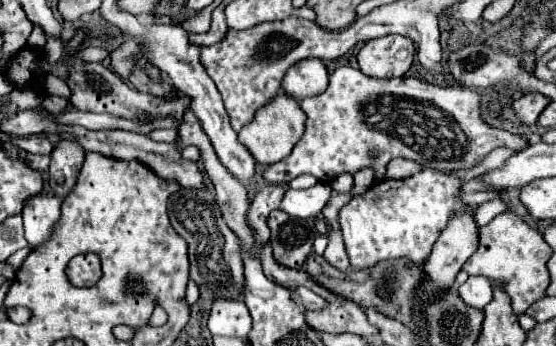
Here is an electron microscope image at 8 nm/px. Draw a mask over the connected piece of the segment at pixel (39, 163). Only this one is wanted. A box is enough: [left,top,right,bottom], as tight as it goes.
[27,154,51,172]

